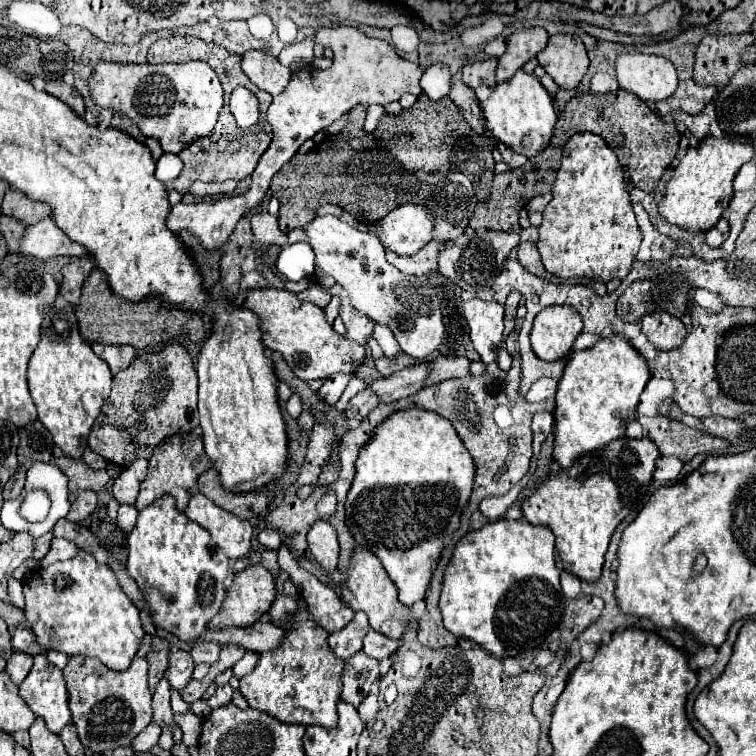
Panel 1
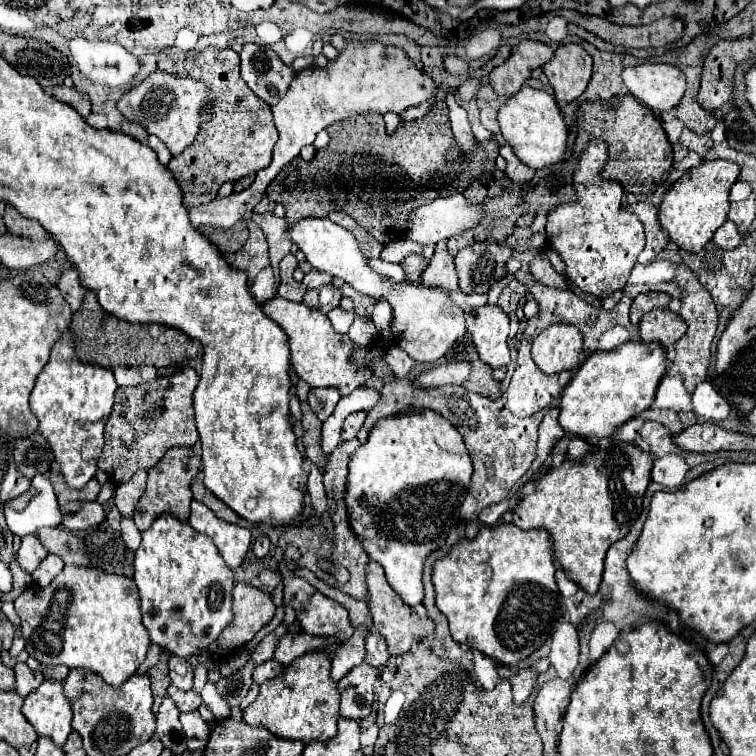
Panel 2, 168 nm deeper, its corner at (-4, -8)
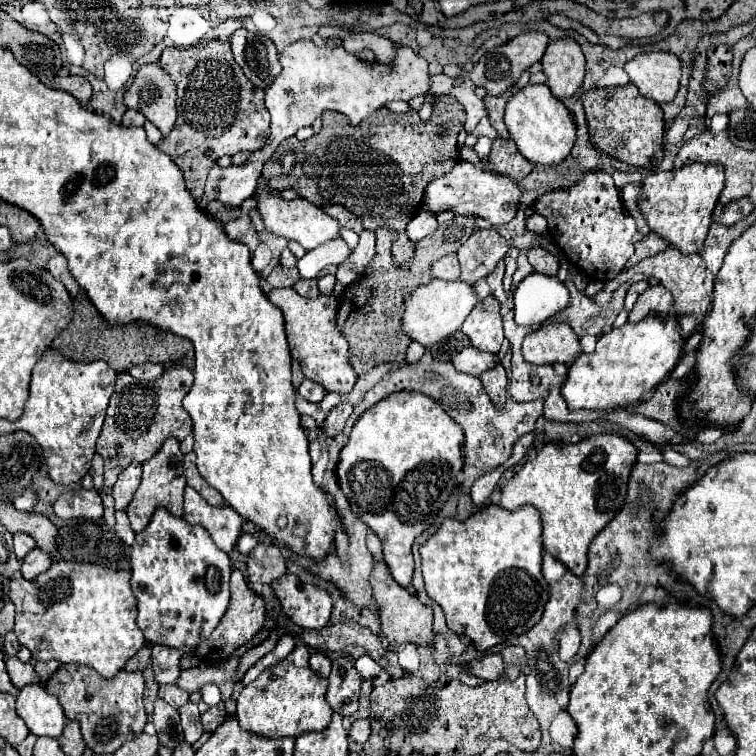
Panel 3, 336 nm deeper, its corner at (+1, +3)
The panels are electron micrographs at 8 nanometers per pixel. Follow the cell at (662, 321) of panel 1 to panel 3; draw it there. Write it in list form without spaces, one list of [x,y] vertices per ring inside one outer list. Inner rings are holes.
[[[659,284],[659,286],[649,286],[635,302],[633,310],[629,312],[629,322],[639,322],[643,320],[649,312],[655,312],[657,316],[667,316],[673,306],[673,296],[671,292]]]

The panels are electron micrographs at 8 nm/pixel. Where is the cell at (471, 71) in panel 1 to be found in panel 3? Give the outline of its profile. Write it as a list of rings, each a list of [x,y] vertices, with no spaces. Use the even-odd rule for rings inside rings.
[[[435,74],[435,76],[431,76],[429,92],[431,92],[433,96],[449,94],[451,88],[453,88],[453,78],[449,78],[449,76],[445,76],[445,74]]]

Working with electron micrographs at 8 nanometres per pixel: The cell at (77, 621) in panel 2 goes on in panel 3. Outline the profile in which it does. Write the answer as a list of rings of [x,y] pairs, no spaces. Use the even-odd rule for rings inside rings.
[[[53,562],[51,568],[43,574],[39,574],[37,578],[33,580],[25,580],[25,578],[19,578],[19,580],[13,580],[11,582],[11,602],[15,604],[15,636],[19,640],[21,646],[25,646],[35,660],[57,660],[61,664],[69,664],[69,662],[75,662],[75,664],[87,664],[91,668],[95,668],[103,678],[113,678],[123,666],[125,662],[137,654],[137,650],[143,648],[145,644],[145,638],[143,638],[143,632],[139,630],[135,618],[137,618],[137,604],[135,604],[135,596],[131,592],[131,572],[125,572],[125,570],[109,570],[109,568],[103,568],[103,566],[95,566],[95,564],[79,564],[79,562]]]

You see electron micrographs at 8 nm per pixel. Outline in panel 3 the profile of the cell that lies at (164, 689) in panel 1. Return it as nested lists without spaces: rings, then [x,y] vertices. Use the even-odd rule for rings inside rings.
[[[163,698],[155,702],[155,712],[153,712],[153,724],[157,728],[159,742],[167,748],[177,748],[183,742],[183,732],[181,732],[181,722],[179,722],[179,712],[169,706]]]

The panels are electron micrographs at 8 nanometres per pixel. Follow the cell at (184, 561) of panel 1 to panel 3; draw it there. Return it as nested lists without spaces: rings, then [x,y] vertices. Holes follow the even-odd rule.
[[[157,508],[149,526],[135,536],[135,544],[131,548],[131,574],[131,588],[139,608],[137,624],[149,644],[161,644],[177,648],[181,652],[191,652],[201,640],[209,638],[229,606],[229,556],[215,546],[203,526],[193,526],[183,518],[169,514],[165,508]]]

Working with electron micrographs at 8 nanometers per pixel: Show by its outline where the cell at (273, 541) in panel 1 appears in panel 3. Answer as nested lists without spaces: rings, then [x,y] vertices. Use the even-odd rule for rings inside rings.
[[[241,534],[235,548],[237,548],[241,554],[249,554],[255,546],[257,546],[257,538],[255,538],[253,534]]]

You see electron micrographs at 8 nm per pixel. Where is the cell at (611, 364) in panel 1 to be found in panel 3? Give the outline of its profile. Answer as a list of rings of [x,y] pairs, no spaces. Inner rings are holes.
[[[649,314],[645,320],[637,324],[623,324],[621,328],[613,328],[609,334],[603,334],[597,340],[597,348],[593,354],[581,354],[573,366],[569,368],[569,376],[561,388],[561,394],[569,406],[569,410],[615,410],[629,406],[637,402],[645,392],[651,392],[663,378],[677,366],[677,362],[683,356],[685,348],[685,336],[679,326],[677,318],[661,318],[655,314]]]

